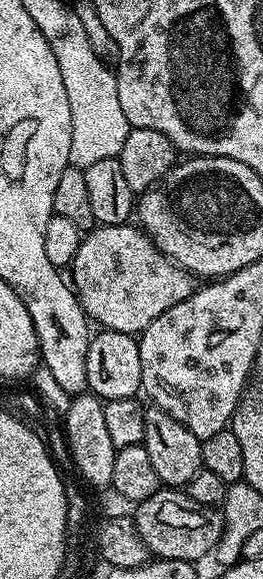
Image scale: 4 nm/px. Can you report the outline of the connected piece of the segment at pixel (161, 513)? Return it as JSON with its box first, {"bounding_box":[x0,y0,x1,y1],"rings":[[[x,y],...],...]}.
{"bounding_box":[131,487,225,562],"rings":[[[162,487],[151,498],[136,505],[137,513],[131,519],[137,525],[139,538],[149,547],[154,557],[162,560],[188,560],[198,562],[216,549],[221,532],[225,529],[222,513],[217,508],[208,508],[195,498],[175,488]]]}

